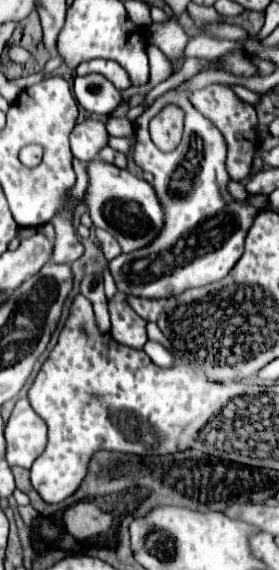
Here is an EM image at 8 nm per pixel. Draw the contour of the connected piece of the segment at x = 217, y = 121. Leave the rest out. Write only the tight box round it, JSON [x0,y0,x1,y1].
[192,85,260,181]

